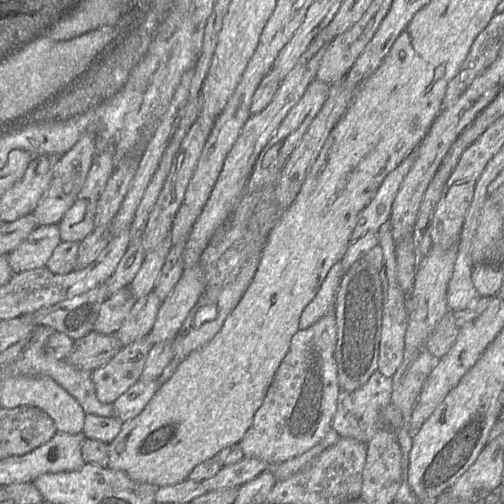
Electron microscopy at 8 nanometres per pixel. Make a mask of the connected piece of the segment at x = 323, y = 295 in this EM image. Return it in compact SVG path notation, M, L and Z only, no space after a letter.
M338 261L328 271L315 298L303 309L299 318L298 331L309 328L333 311L335 313L336 295L342 275L343 267Z

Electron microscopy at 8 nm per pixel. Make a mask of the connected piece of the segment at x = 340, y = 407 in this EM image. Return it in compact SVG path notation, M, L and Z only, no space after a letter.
M377 371L371 375L366 384L361 388L352 392L340 390L336 402L336 412L331 423L331 430L335 431L339 438L353 438L367 444L382 427L386 426L382 421L381 411L391 402L391 393L392 379L383 376Z

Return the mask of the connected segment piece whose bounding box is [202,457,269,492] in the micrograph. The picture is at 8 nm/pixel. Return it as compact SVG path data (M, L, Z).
M243 457L235 464L223 466L214 476L202 481L202 484L207 492L239 488L266 471L268 466L269 464L260 459Z

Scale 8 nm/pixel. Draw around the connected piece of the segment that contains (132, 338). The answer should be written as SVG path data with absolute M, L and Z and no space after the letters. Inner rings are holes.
M153 290L135 301L131 311L115 333L123 347L142 339L151 331L161 303Z

